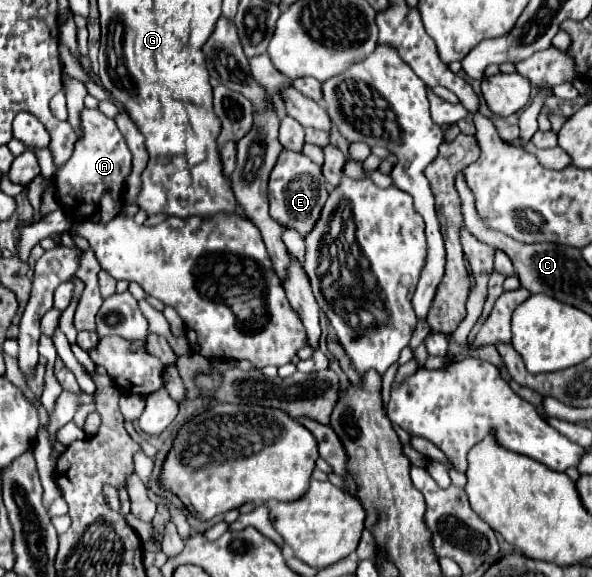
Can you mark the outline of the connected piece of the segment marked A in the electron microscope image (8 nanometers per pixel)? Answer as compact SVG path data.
M84 109L80 119L84 137L76 141L74 153L68 163L56 171L56 189L58 201L64 211L74 217L86 219L98 211L104 191L112 191L112 195L120 199L124 181L132 169L132 153L126 145L124 135L118 131L116 121L106 117L100 109Z

